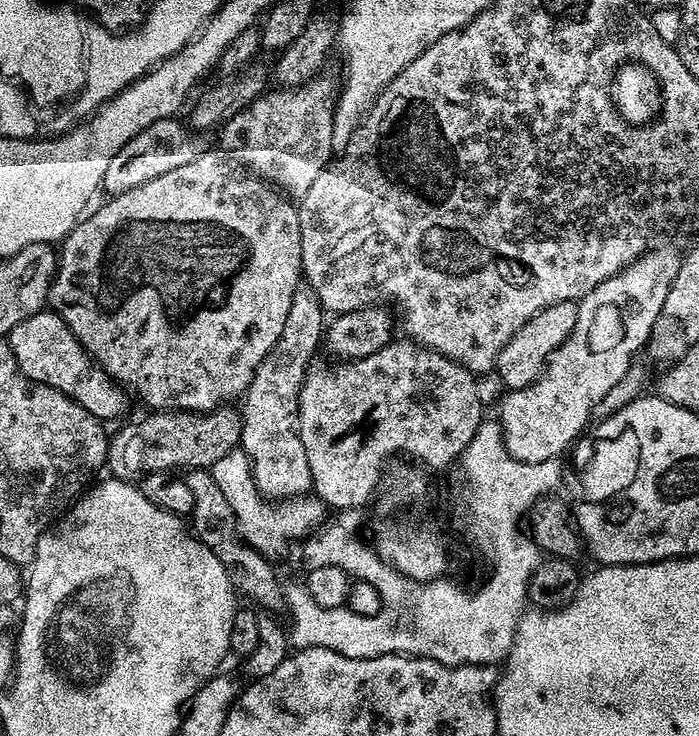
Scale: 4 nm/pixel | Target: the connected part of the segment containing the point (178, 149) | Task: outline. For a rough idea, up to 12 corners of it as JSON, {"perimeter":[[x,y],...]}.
{"perimeter":[[156,121],[106,166],[109,197],[206,151],[187,123]]}

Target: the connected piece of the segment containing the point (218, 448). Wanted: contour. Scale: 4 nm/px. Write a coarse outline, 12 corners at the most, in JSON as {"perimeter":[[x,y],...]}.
{"perimeter":[[235,407],[158,412],[111,433],[115,479],[210,470],[240,447]]}

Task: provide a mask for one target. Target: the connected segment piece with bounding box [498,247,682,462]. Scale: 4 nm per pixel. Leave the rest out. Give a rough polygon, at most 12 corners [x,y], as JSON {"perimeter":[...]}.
{"perimeter":[[681,253],[594,286],[530,386],[498,401],[511,456],[563,457],[647,345]]}

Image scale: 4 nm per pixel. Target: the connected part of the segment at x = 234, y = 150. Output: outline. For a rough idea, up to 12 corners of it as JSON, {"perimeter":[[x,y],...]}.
{"perimeter":[[320,74],[263,93],[220,149],[294,198],[333,157],[338,94]]}

